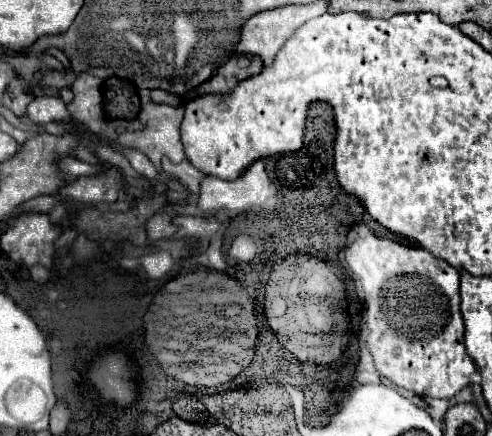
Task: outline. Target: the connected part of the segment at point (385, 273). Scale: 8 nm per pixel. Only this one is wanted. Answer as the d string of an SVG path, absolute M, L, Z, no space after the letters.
M372 233L352 243L352 247L346 251L346 263L356 273L360 283L360 297L368 323L368 349L380 375L398 387L438 399L452 399L460 389L470 385L470 377L476 373L476 365L470 361L462 341L464 321L460 317L460 273L454 267L432 259L422 249L408 247L392 239L378 239Z

